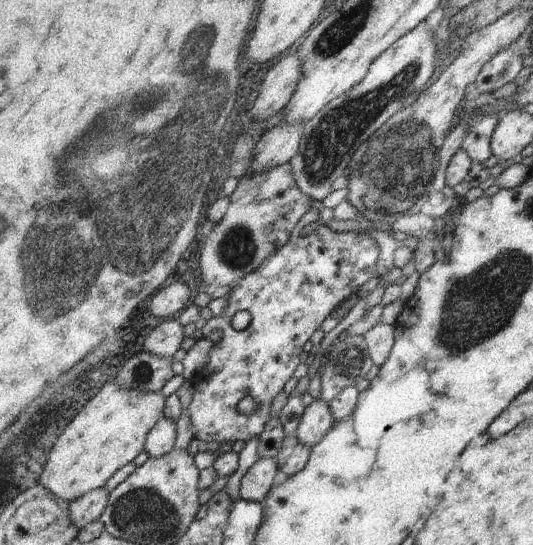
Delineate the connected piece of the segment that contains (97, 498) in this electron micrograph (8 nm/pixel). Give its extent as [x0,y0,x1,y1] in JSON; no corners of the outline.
[69,488,110,529]

